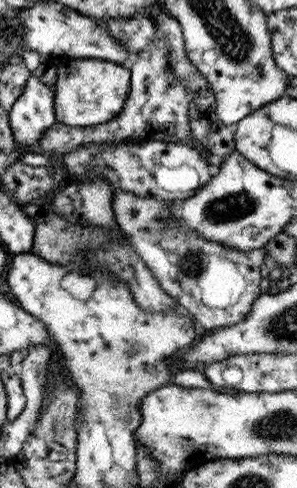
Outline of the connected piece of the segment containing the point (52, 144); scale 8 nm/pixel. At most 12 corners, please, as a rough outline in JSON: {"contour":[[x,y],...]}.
{"contour":[[161,32],[137,54],[128,97],[103,125],[56,122],[34,152],[159,140],[206,148],[187,129],[190,96],[169,74]]}

